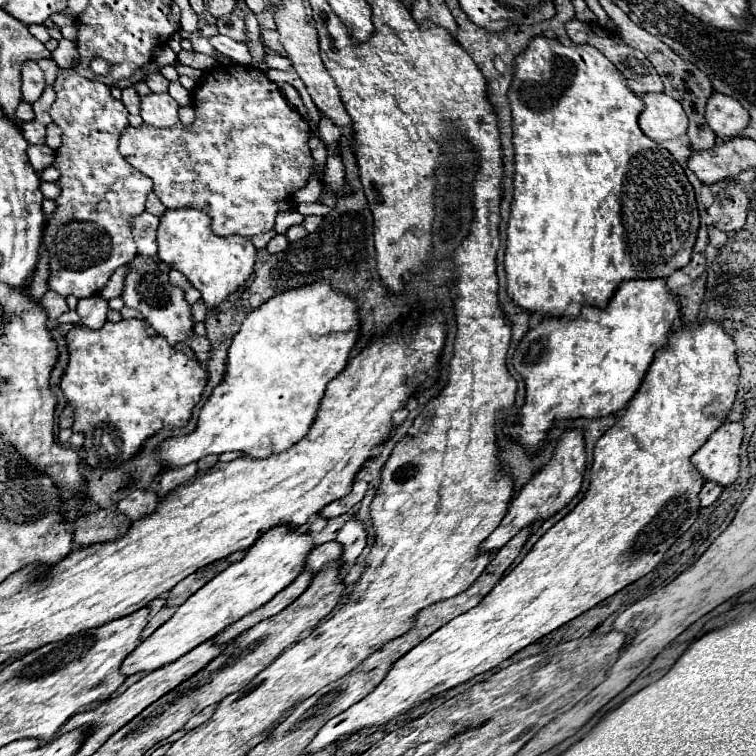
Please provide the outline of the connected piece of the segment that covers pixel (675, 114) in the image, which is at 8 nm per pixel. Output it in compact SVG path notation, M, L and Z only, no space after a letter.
M647 93L641 99L645 109L639 115L639 127L647 137L661 143L685 135L687 115L679 101L665 93Z

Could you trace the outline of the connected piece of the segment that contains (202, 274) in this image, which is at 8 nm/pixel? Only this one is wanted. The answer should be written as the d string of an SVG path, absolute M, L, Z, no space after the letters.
M169 209L161 217L159 233L159 259L171 269L181 271L191 285L201 293L201 301L207 309L215 309L229 295L239 291L253 275L257 249L245 237L217 237L211 231L211 219L197 209Z

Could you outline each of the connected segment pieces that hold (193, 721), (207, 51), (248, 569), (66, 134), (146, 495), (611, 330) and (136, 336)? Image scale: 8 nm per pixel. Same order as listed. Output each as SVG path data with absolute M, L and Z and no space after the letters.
M209 705L209 707L205 707L201 713L197 713L195 717L191 717L191 719L185 723L185 731L191 731L191 729L195 729L197 725L205 723L205 721L215 713L215 707L217 707L217 705Z
M181 31L181 37L187 37L187 39L193 43L193 49L195 49L195 51L199 51L199 53L203 53L203 55L209 55L209 57L215 57L215 55L217 55L217 51L215 51L215 47L209 43L209 39L201 37L199 33L185 33L185 31Z
M287 525L271 527L247 549L241 561L229 565L215 579L211 579L197 593L193 593L167 623L163 623L151 637L147 637L123 661L123 673L129 677L139 671L149 673L159 669L159 665L173 663L187 651L195 649L207 639L213 639L225 627L239 621L239 617L245 617L255 609L263 607L267 601L271 601L279 591L283 591L299 577L299 573L307 565L311 551L313 545L309 531L299 531Z
M59 69L55 79L55 101L49 109L51 121L61 129L61 145L55 151L53 167L59 171L57 185L61 189L55 199L57 209L47 217L47 225L43 229L43 243L49 253L49 281L47 287L63 297L75 295L91 297L101 293L113 271L121 265L127 265L135 259L137 247L133 243L129 225L125 223L125 215L139 215L145 211L145 199L153 189L153 181L141 175L137 169L127 165L127 161L119 155L119 137L129 125L125 105L115 99L107 85L99 81L89 81L81 77L75 69Z
M135 491L129 497L121 499L117 503L117 509L125 513L131 521L137 521L141 517L155 513L157 505L159 505L159 497L153 491Z
M625 279L603 309L585 305L577 317L545 315L533 329L529 329L521 339L517 353L513 353L513 367L523 377L527 389L525 405L517 425L509 427L505 433L517 437L517 441L529 451L537 451L537 447L547 439L545 433L555 419L595 419L621 411L639 389L655 351L667 343L667 335L681 313L679 297L667 289L665 281L667 279Z
M121 319L119 323L107 321L95 331L85 325L73 325L65 335L65 343L69 361L59 381L59 389L73 409L75 421L71 429L85 435L83 451L87 465L119 465L135 455L135 449L163 427L183 427L209 379L205 365L195 359L193 349L187 345L167 345L167 341L163 341L163 337L159 337L143 319Z

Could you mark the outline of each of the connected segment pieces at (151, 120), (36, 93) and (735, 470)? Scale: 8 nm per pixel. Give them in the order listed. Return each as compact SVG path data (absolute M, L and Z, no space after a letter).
M153 93L141 97L141 117L151 127L173 127L179 123L179 105L167 93Z
M25 61L21 67L21 77L23 77L23 99L33 103L41 97L45 89L43 73L35 61Z
M727 421L691 457L691 463L707 481L715 481L727 487L735 483L739 475L741 439L743 439L743 425Z

